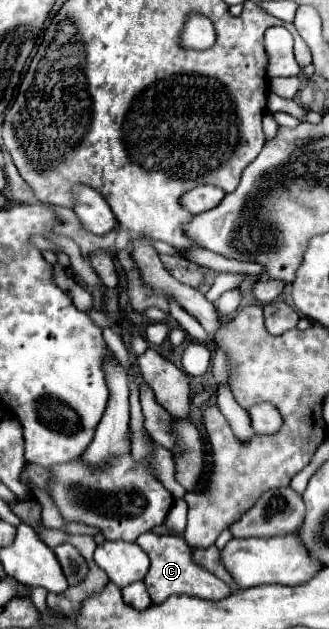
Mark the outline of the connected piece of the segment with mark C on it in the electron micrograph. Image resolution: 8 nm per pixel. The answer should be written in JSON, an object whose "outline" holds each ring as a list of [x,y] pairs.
{"outline":[[[147,532],[147,534],[141,534],[141,538],[137,538],[137,544],[145,550],[145,554],[151,560],[149,572],[143,582],[147,586],[147,592],[153,604],[161,604],[171,594],[189,594],[189,596],[197,596],[203,600],[223,600],[231,594],[225,582],[221,582],[215,574],[211,574],[197,562],[193,562],[191,548],[181,536],[159,536],[159,534]]]}

